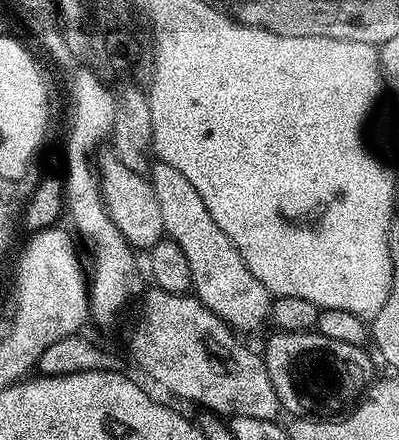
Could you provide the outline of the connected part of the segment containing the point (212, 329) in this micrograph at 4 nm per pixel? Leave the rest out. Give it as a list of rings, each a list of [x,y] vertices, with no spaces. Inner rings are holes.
[[[152,289],[148,296],[145,294],[144,299],[144,320],[136,327],[136,332],[132,335],[132,340],[129,341],[128,347],[132,350],[132,359],[153,379],[156,383],[161,383],[166,390],[172,395],[177,395],[180,399],[189,399],[192,403],[201,403],[201,408],[216,412],[220,417],[231,417],[241,415],[242,417],[258,417],[259,419],[275,420],[276,414],[281,414],[280,398],[276,392],[276,387],[270,381],[270,373],[266,373],[266,365],[263,358],[259,354],[256,355],[243,343],[243,338],[238,337],[237,332],[233,331],[228,324],[221,321],[219,317],[210,309],[206,309],[206,305],[202,305],[195,294],[189,293],[186,295],[171,295],[159,289]]]

